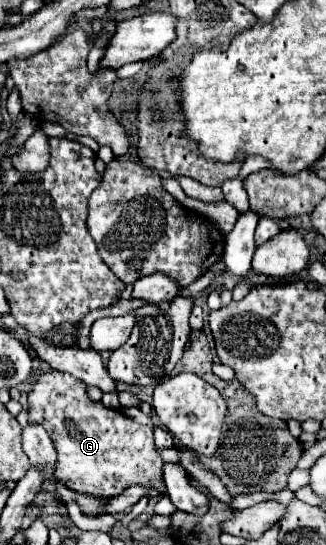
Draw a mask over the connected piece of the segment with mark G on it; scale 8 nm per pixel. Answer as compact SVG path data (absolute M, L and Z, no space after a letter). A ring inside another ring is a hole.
M51 371L43 373L29 393L29 421L33 421L33 397L57 397L41 415L41 425L47 429L57 449L53 477L73 491L105 499L119 495L133 483L155 485L159 493L165 493L165 487L159 483L161 457L155 453L153 425L141 425L123 411L93 403L85 389L87 385L79 379Z

